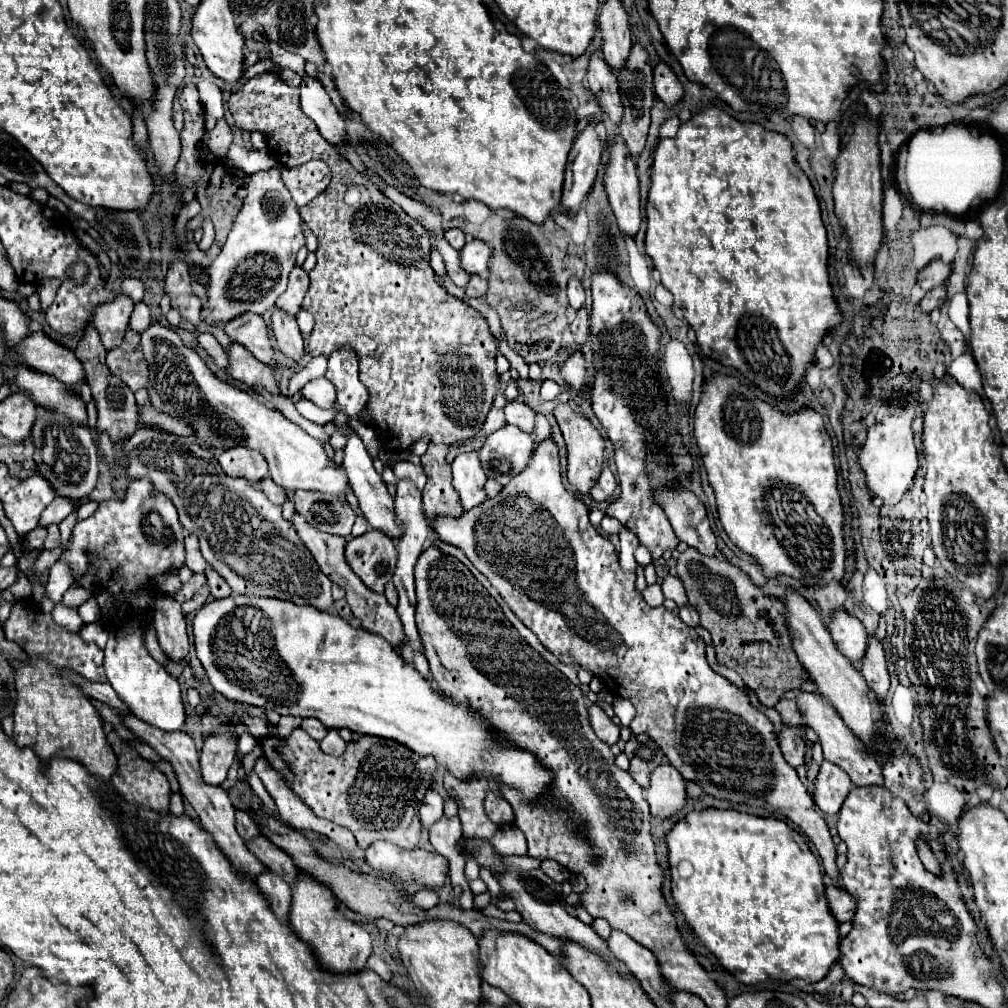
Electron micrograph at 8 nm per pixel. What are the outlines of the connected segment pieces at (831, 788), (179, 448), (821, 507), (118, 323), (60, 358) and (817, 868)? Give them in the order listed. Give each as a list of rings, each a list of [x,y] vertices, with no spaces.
[[[823,762],[815,784],[815,804],[819,806],[819,810],[825,814],[839,814],[841,804],[851,792],[849,776],[839,766]]]
[[[139,426],[139,430],[129,438],[129,444],[125,440],[119,444],[111,444],[109,436],[101,434],[99,450],[105,458],[103,464],[109,468],[119,468],[117,464],[113,464],[113,452],[123,450],[129,456],[129,466],[127,466],[129,476],[135,476],[135,478],[149,476],[155,484],[155,490],[173,500],[183,528],[197,534],[203,558],[227,580],[227,584],[233,588],[235,594],[279,598],[295,604],[309,604],[319,610],[331,608],[333,604],[331,580],[319,570],[315,558],[297,536],[297,530],[293,528],[293,524],[281,516],[281,506],[273,504],[261,490],[257,490],[245,478],[229,478],[227,474],[223,474],[211,450],[201,448],[191,438],[187,440],[187,438],[165,434],[161,430],[145,428],[145,426]]]
[[[717,374],[703,386],[701,404],[695,412],[695,438],[715,492],[719,520],[729,540],[759,562],[767,580],[785,574],[811,588],[821,588],[831,580],[843,580],[847,558],[843,536],[845,512],[837,492],[833,444],[817,412],[801,410],[793,416],[781,414],[775,404],[749,396],[749,388],[741,386],[735,376]]]
[[[117,296],[111,304],[103,304],[97,308],[93,316],[93,326],[101,336],[101,344],[105,350],[115,350],[123,342],[123,336],[129,328],[129,316],[133,312],[133,302],[127,296]]]
[[[33,332],[21,342],[17,348],[17,360],[35,372],[45,372],[47,376],[55,376],[63,384],[85,382],[83,364],[75,356],[73,350],[55,344],[43,332]]]
[[[707,808],[701,812],[691,812],[691,814],[687,814],[685,820],[677,822],[667,836],[667,844],[669,844],[669,862],[671,862],[671,892],[673,892],[677,906],[685,914],[693,932],[697,934],[697,938],[715,954],[715,958],[737,980],[741,980],[743,984],[759,984],[759,982],[765,982],[765,978],[775,978],[775,980],[783,980],[783,982],[789,982],[795,978],[801,978],[805,982],[819,982],[827,976],[831,964],[841,956],[839,924],[833,920],[833,914],[829,912],[829,904],[825,900],[825,884],[823,884],[821,864],[813,856],[805,838],[799,832],[795,832],[785,822],[775,820],[775,818],[759,818],[759,816],[751,816],[751,814],[743,814],[743,812],[735,812],[735,810]]]

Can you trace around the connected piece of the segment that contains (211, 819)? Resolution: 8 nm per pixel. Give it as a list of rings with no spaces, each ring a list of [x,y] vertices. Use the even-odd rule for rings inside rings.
[[[121,714],[125,724],[133,730],[135,736],[139,736],[141,740],[145,740],[159,756],[163,756],[165,760],[169,760],[177,772],[177,778],[179,778],[179,784],[181,784],[181,794],[183,798],[187,798],[187,802],[193,806],[193,810],[197,812],[199,820],[201,820],[201,826],[215,838],[215,842],[219,844],[219,848],[223,850],[223,854],[227,854],[229,860],[233,860],[233,868],[239,870],[243,874],[249,874],[249,876],[259,876],[259,872],[263,870],[263,864],[247,850],[245,842],[239,838],[237,830],[235,830],[235,808],[229,800],[229,796],[221,790],[221,788],[213,788],[209,784],[203,782],[201,778],[201,768],[199,768],[199,754],[197,754],[197,748],[191,740],[189,734],[185,732],[161,732],[159,728],[153,728],[151,724],[145,724],[143,720],[137,720],[133,714]]]

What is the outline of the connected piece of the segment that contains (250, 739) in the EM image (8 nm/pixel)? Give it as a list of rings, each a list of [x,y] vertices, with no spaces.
[[[243,733],[242,737],[239,738],[238,751],[236,752],[236,757],[244,757],[253,750],[257,740],[255,741],[254,737],[248,733]]]

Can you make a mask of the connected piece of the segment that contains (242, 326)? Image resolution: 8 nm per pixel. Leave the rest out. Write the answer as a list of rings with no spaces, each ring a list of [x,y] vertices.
[[[247,312],[245,316],[237,316],[229,324],[225,324],[223,330],[235,344],[247,348],[259,362],[277,368],[277,358],[269,340],[267,324],[261,316]]]

